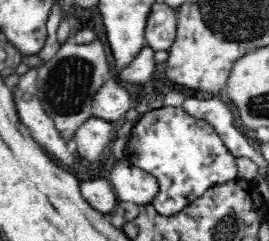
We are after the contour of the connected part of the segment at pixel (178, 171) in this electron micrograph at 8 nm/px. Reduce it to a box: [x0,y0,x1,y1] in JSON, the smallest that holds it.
[124,105,238,216]

